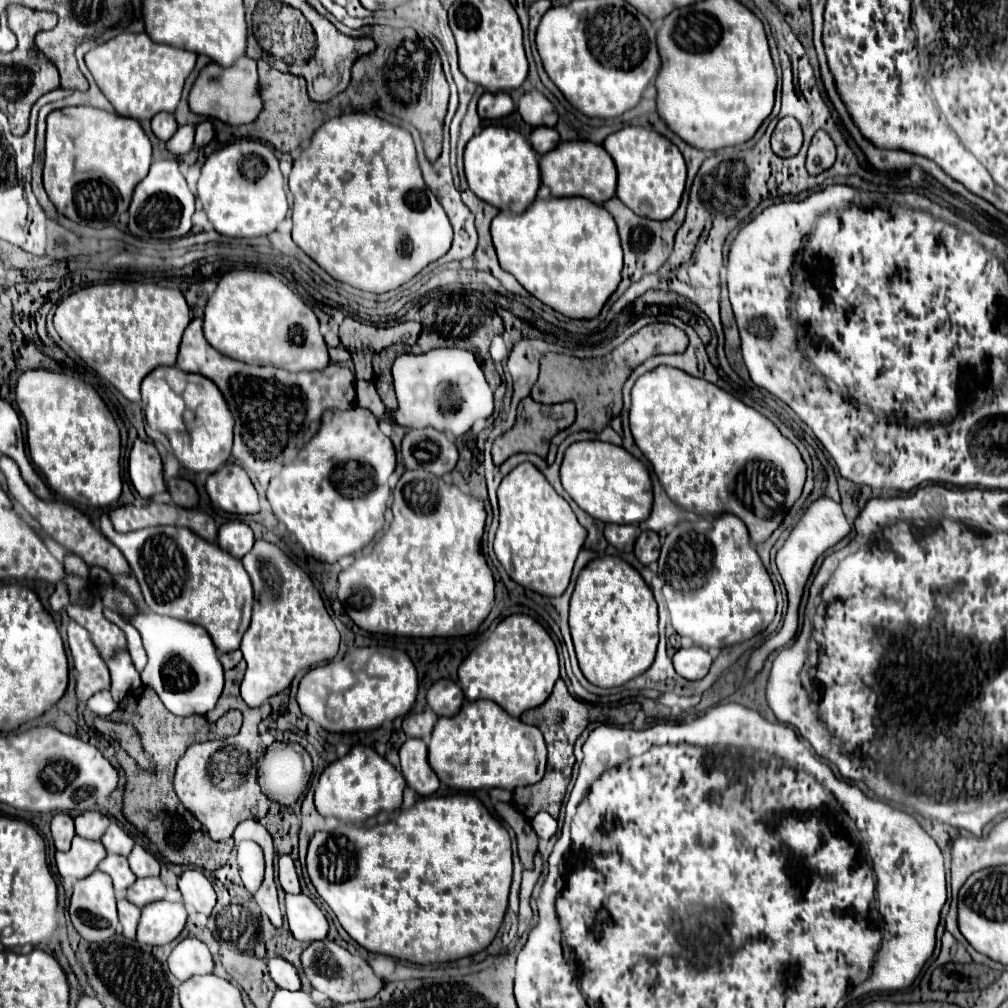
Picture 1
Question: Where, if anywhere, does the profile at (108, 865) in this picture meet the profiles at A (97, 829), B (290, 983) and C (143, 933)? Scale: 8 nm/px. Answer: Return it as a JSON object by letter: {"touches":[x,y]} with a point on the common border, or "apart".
{"A":"apart","B":"apart","C":"apart"}

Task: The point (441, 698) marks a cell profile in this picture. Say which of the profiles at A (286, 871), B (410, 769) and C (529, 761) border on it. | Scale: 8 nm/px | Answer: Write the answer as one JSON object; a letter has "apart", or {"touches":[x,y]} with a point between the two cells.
{"A":"apart","B":"apart","C":{"touches":[455,713]}}

